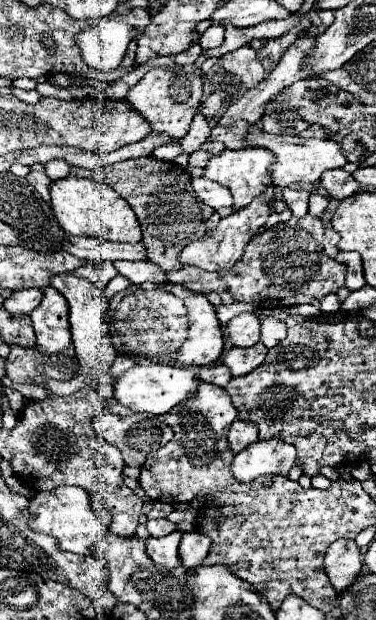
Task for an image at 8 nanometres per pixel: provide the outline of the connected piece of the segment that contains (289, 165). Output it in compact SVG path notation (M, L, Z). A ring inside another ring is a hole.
M257 124L251 126L249 136L247 136L247 144L267 148L277 156L275 164L271 166L271 174L273 174L273 184L279 188L299 184L309 192L319 192L323 172L329 168L341 168L347 162L341 146L337 142L319 140L319 138L301 138L301 136L273 136L273 134L263 132Z

